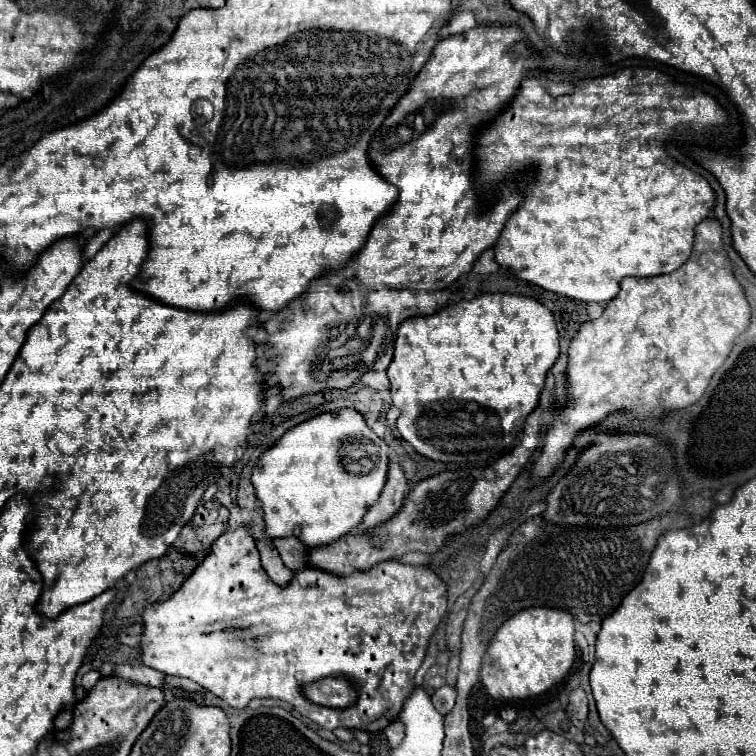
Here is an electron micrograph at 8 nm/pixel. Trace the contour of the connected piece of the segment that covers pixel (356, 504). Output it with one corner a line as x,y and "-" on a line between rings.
340,409
336,413
316,415
292,427
282,439
268,449
252,473
252,483
262,501
266,533
276,537
298,537
306,547
328,545
354,529
366,511
378,501
388,479
388,443
380,439
356,409

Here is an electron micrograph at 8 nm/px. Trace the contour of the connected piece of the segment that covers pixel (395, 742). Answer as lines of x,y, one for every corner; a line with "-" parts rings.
390,723
386,729
384,729
386,737
388,737
388,743
390,747
398,747
404,739
404,729
402,729
402,723

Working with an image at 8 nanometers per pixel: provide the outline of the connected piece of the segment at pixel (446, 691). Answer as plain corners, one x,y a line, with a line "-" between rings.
442,685
438,691
434,691
432,703
434,703
434,707
436,707
442,715
446,715
446,713
454,707
456,696
457,691
455,686

